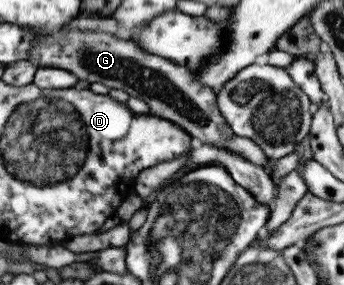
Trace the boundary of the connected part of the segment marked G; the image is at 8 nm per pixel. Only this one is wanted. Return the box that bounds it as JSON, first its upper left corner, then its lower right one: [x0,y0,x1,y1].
[29,30,267,169]

